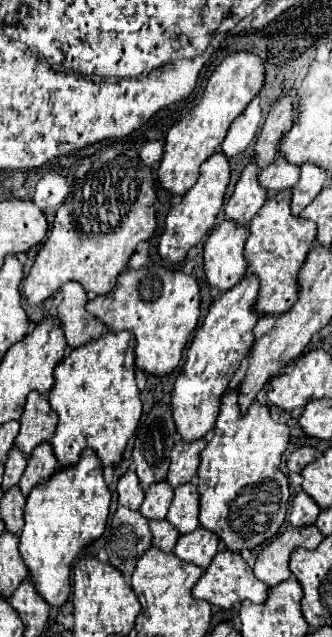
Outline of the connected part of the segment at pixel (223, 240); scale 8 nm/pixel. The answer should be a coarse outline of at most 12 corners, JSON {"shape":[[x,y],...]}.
{"shape":[[224,220],[204,242],[206,278],[218,292],[248,272],[248,228]]}

